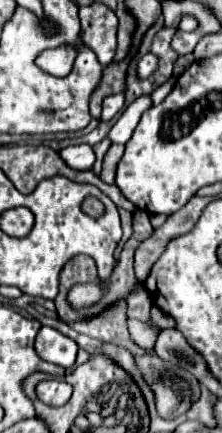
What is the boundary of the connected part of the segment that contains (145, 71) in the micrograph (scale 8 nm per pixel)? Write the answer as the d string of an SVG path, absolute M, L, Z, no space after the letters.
M154 53L144 55L144 57L140 59L140 63L138 63L138 75L140 75L140 79L150 77L156 69L158 69L158 57L156 57Z

